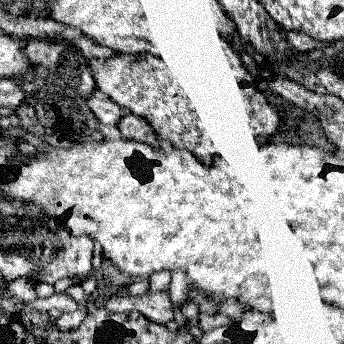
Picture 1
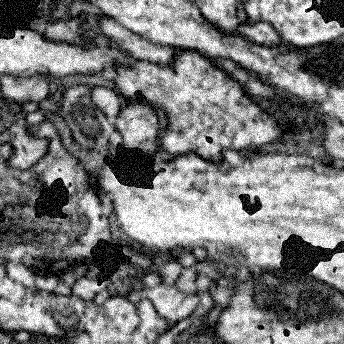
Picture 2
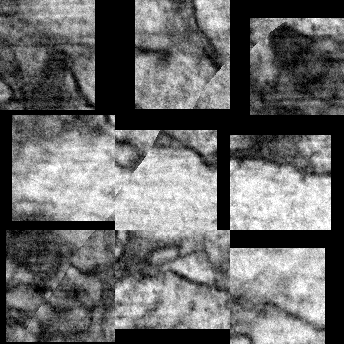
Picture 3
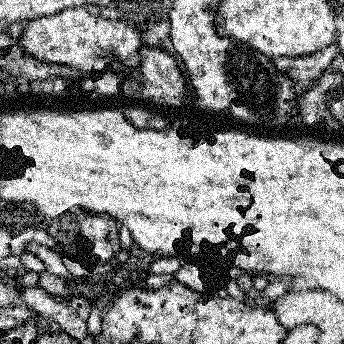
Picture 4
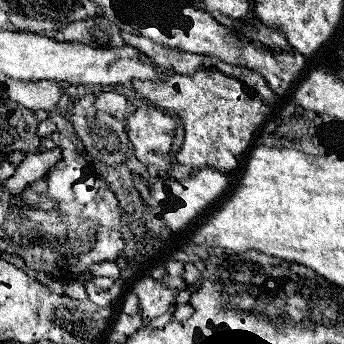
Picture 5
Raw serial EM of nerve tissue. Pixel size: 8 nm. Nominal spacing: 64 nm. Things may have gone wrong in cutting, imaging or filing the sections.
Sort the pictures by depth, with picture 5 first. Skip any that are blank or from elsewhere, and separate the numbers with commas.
5, 2, 1, 3, 4

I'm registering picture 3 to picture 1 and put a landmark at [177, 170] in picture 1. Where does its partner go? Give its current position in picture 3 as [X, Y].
[180, 171]

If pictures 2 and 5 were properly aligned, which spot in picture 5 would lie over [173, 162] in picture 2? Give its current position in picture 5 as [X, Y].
[189, 172]

